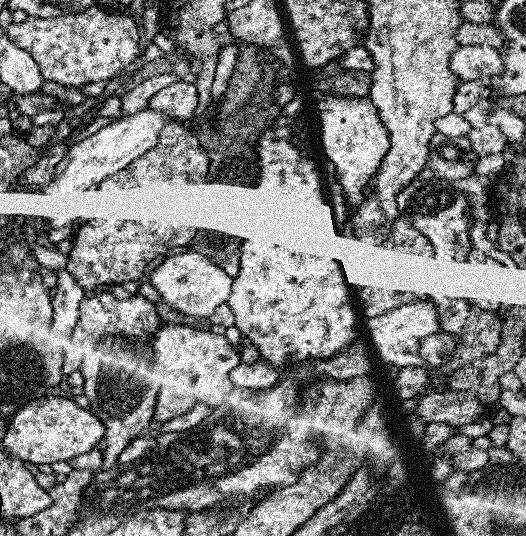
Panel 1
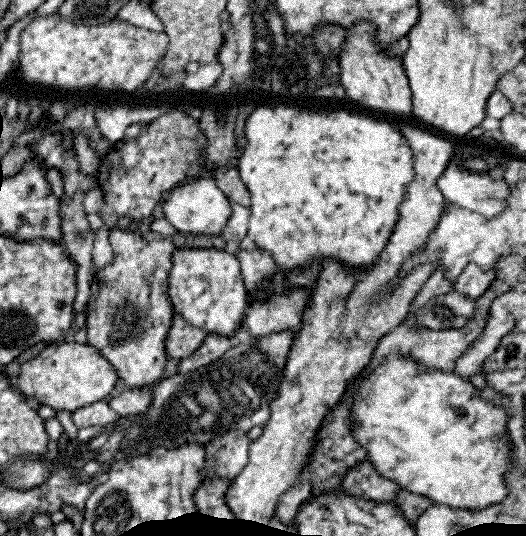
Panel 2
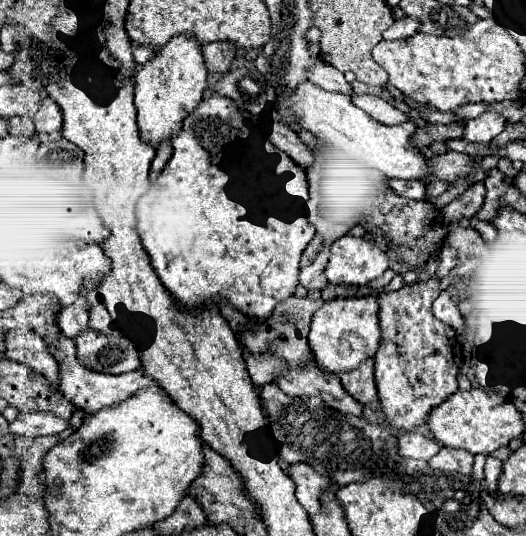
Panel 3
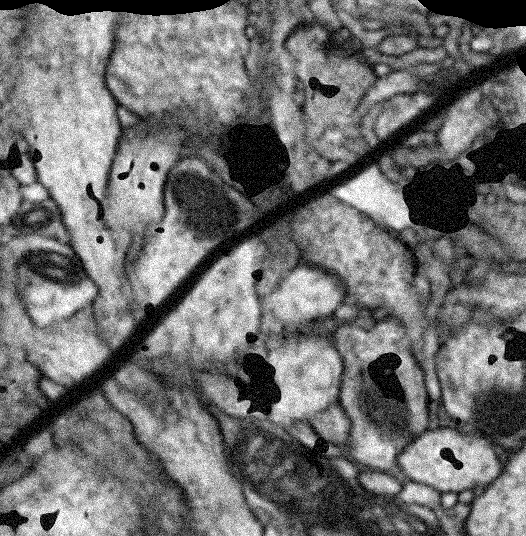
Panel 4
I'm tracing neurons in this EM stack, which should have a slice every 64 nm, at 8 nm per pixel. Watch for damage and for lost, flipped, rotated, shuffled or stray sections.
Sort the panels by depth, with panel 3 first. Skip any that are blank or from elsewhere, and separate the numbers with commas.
3, 2, 4, 1

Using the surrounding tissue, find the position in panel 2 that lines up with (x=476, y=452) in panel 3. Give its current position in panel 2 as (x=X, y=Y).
(x=69, y=408)

